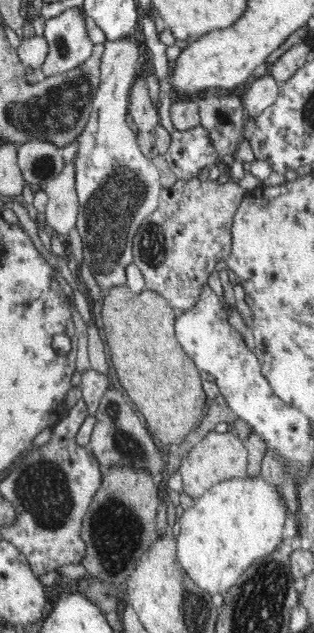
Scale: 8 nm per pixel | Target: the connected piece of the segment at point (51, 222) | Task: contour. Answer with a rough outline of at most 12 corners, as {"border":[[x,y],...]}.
{"border":[[73,161],[44,190],[43,217],[52,233],[68,234],[79,210]]}

